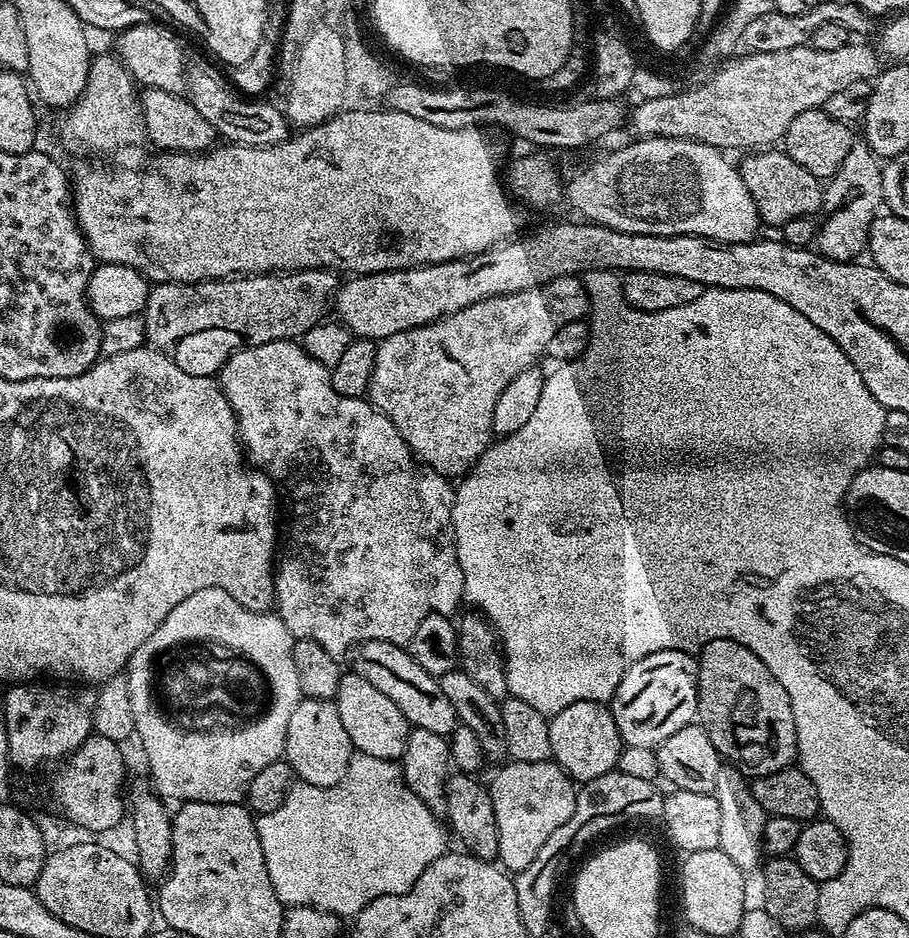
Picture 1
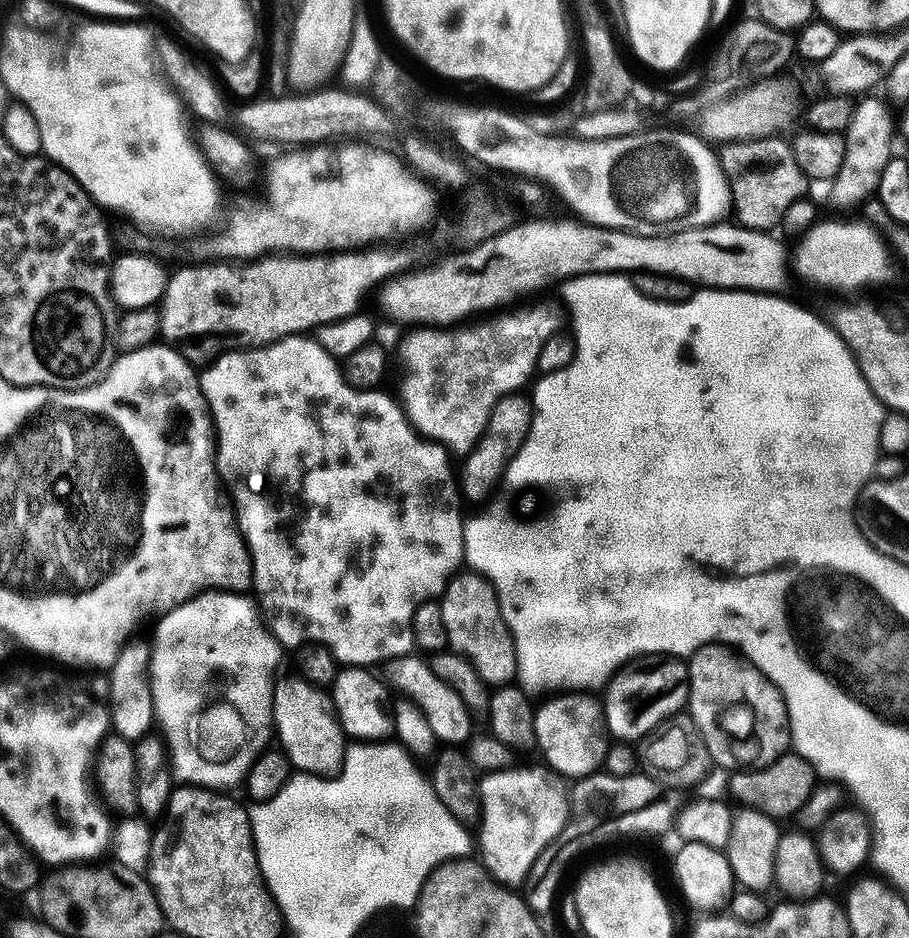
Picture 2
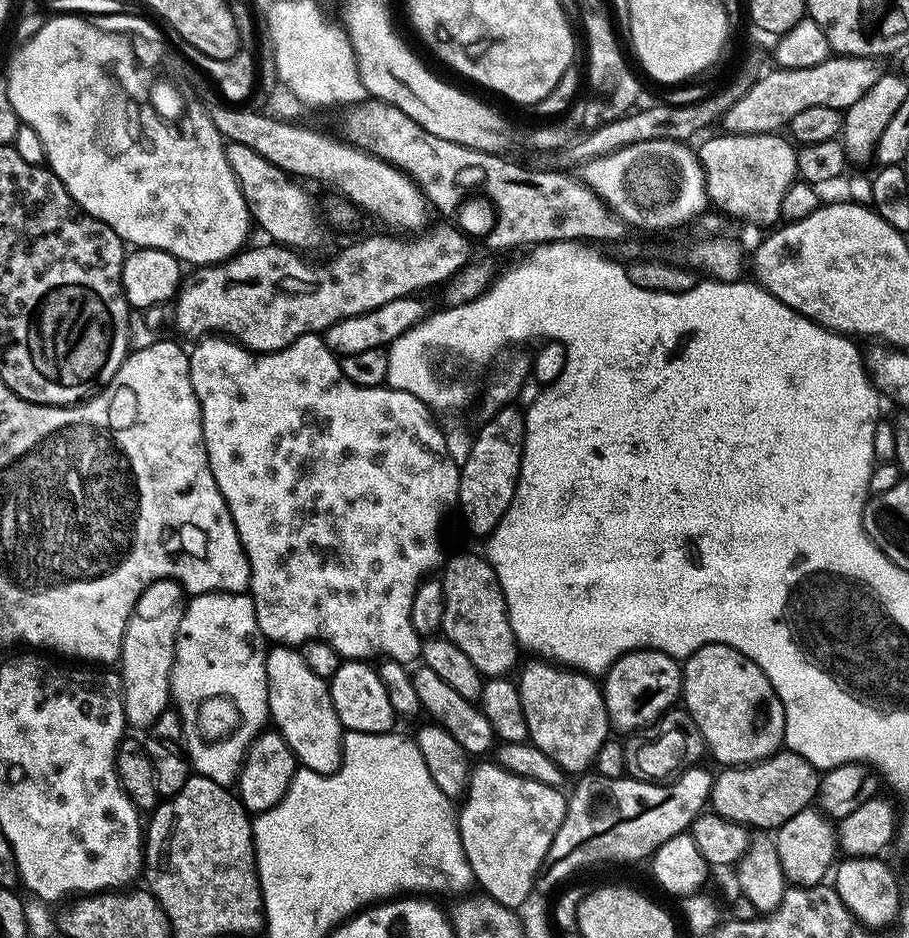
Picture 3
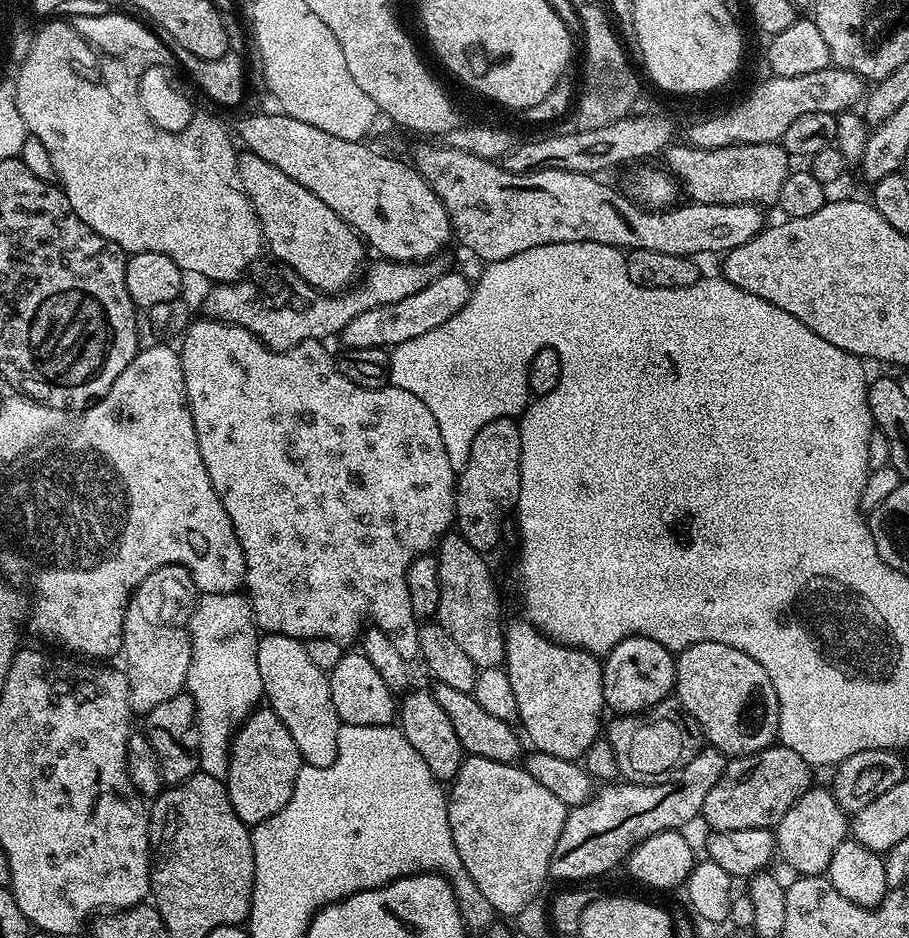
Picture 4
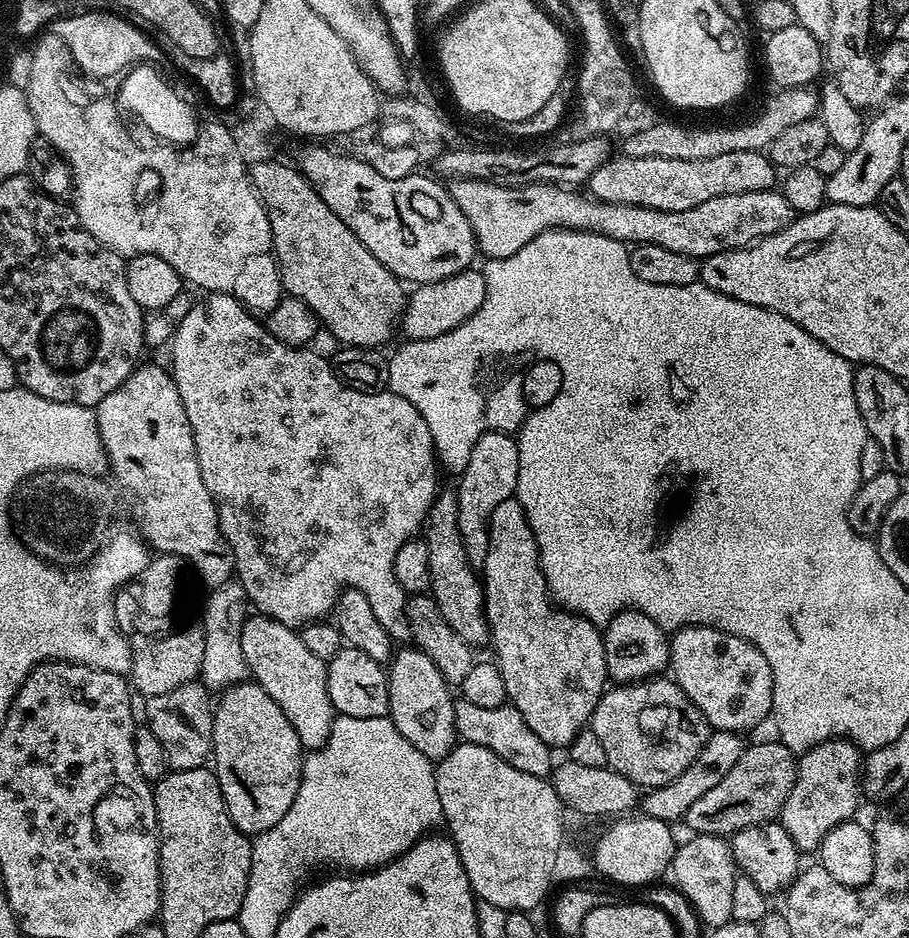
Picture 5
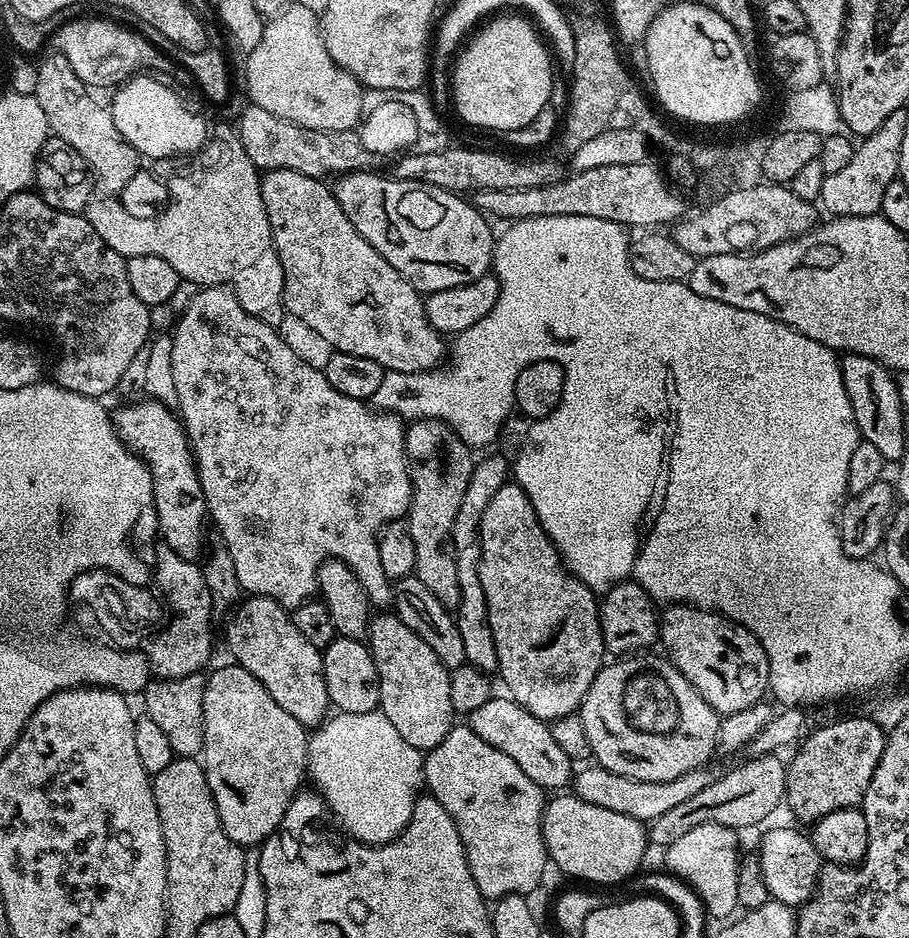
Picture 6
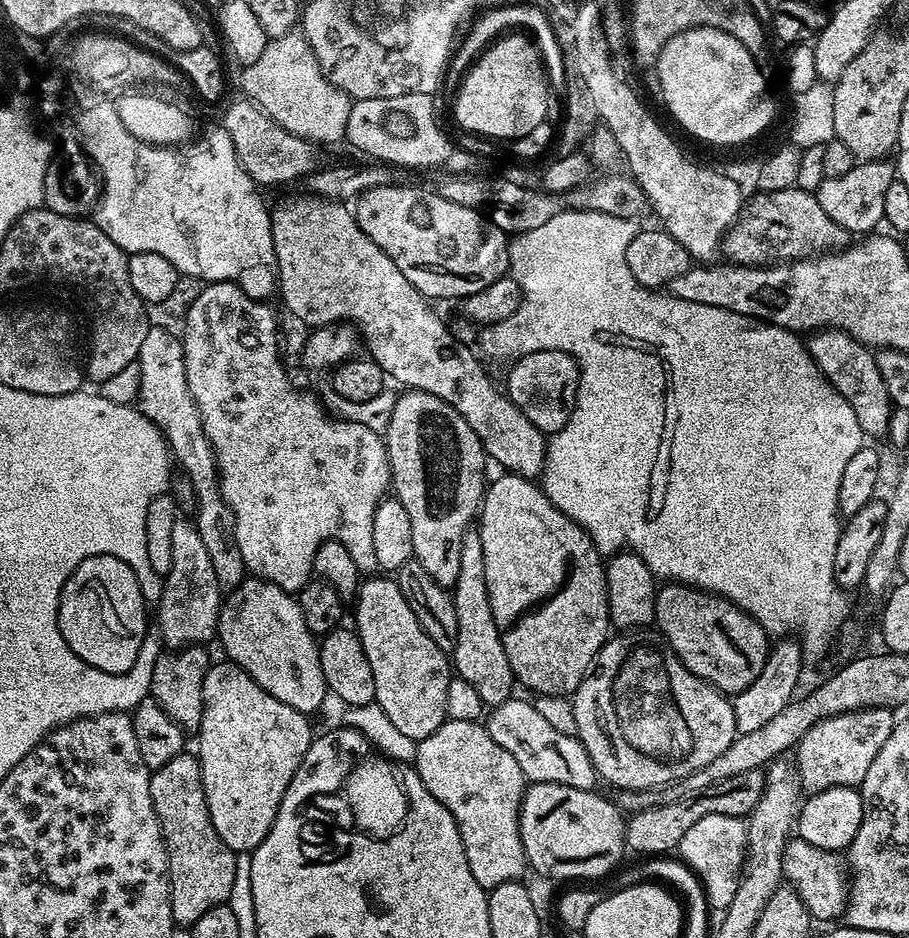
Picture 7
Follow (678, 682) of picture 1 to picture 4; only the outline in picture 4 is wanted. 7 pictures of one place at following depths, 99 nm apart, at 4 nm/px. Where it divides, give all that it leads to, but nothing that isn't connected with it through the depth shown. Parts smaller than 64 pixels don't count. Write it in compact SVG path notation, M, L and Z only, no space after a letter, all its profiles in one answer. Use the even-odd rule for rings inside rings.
M627 636L603 657L604 703L616 714L643 714L663 704L676 686L676 656L648 636Z

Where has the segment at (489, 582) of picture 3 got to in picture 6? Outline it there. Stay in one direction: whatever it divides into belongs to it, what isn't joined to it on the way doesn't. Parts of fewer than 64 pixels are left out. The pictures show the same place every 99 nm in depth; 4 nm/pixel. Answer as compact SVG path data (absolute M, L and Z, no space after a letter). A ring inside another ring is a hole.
M413 420L407 425L406 435L408 470L412 473L412 505L408 507L406 523L410 538L414 538L414 574L444 608L454 610L460 601L460 591L452 531L454 518L458 518L458 506L462 506L466 486L470 486L474 452L460 441L455 427L444 420Z

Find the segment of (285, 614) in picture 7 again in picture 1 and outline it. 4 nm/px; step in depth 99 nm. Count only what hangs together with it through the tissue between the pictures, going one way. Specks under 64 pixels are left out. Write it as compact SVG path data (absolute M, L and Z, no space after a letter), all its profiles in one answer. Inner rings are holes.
M301 699L298 706L294 706L294 714L290 714L290 722L286 726L286 742L284 743L284 756L293 773L303 783L314 786L334 786L346 774L348 763L353 754L350 734L346 734L346 726L342 726L342 718L338 718L338 710L331 700Z

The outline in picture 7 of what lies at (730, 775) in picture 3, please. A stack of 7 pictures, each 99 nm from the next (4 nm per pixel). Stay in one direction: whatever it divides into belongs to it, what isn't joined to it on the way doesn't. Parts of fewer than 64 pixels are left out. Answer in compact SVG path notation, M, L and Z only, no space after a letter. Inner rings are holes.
M746 770L746 774L734 774L734 778L726 778L726 782L718 782L714 786L706 786L706 790L696 792L693 796L683 796L681 800L655 804L641 812L633 812L627 817L624 826L624 843L629 849L640 854L668 854L676 850L682 836L694 822L706 815L730 815L747 817L758 806L758 798L762 798L764 789L764 772Z

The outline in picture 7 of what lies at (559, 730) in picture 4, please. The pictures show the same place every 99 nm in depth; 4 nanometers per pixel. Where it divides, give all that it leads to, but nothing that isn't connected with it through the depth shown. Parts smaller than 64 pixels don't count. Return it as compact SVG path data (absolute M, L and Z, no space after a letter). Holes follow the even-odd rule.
M500 474L493 484L491 481L487 485L478 513L478 531L482 538L482 558L486 558L486 594L490 598L490 610L494 614L494 622L498 626L498 634L502 638L502 650L506 650L506 658L510 662L510 670L515 683L517 685L525 684L532 694L571 697L575 693L576 687L591 673L601 646L610 636L608 591L604 577L606 564L601 553L592 547L592 541L566 518L566 514L562 514L562 510L558 510L558 506L554 506L554 502L550 502L543 487L526 476Z

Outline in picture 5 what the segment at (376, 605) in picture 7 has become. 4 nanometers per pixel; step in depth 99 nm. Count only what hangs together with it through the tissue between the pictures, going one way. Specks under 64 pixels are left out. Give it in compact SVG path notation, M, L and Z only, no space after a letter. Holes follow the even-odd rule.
M404 646L404 648L393 655L387 665L388 674L388 716L398 726L402 738L410 742L410 746L415 746L419 752L426 754L426 758L433 762L439 762L450 754L450 750L458 743L456 727L454 726L454 692L447 680L442 678L438 666L426 658L426 654L415 646Z

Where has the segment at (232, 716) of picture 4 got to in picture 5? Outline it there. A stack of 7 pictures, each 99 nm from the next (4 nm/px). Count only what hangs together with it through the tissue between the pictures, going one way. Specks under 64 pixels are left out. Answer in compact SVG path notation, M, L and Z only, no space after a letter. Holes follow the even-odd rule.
M239 582L219 584L207 594L202 621L206 654L202 654L199 679L209 690L227 690L249 675L246 658L242 656L242 626L250 615L250 605Z

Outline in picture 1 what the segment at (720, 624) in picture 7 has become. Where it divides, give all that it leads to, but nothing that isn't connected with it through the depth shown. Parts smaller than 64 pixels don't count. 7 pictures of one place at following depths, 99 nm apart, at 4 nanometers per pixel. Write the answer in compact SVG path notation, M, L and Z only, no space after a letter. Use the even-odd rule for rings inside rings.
M712 640L709 644L704 645L698 652L698 663L696 666L696 693L698 694L698 709L699 723L704 725L705 730L710 734L710 742L714 742L714 746L720 751L721 757L727 763L743 770L745 773L751 774L753 777L765 776L771 772L777 772L783 768L789 767L797 759L798 749L796 747L796 723L794 722L794 710L792 703L788 697L788 692L782 690L779 682L772 677L770 670L762 662L762 658L758 658L758 654L754 654L746 646L742 646L733 640Z

